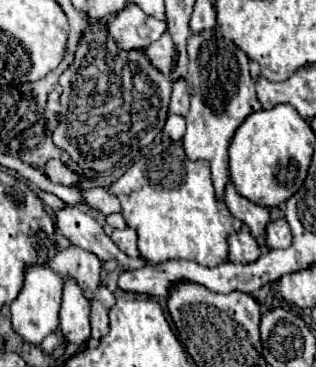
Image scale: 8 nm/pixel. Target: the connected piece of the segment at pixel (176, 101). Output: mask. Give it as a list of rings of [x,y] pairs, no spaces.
[[[179,77],[179,79],[173,81],[173,95],[171,95],[169,111],[177,113],[177,115],[183,115],[183,117],[189,111],[189,87],[187,87],[187,83],[185,83],[183,77]]]

